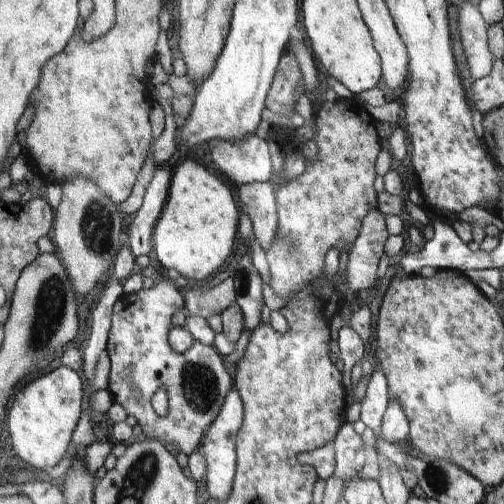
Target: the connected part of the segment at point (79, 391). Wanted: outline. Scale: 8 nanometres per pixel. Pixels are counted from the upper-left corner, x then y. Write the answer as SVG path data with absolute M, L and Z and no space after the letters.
M60 364L56 370L36 378L36 380L26 384L24 388L18 389L14 393L14 402L10 404L5 420L5 435L10 436L12 448L16 452L15 462L44 474L65 457L72 432L74 432L74 428L76 428L76 424L82 416L80 406L82 398L84 398L84 388L84 382L82 382L80 374Z

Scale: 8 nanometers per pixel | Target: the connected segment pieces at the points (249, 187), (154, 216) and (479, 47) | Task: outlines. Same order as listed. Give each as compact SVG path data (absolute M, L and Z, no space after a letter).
M256 182L238 186L238 200L242 202L240 211L248 214L252 222L252 228L256 240L260 243L262 250L270 250L270 244L274 244L276 230L278 228L277 202L275 192L270 182Z
M160 166L155 168L152 180L144 194L142 206L130 222L129 249L135 257L148 256L152 250L154 228L166 206L171 178L172 173L166 168Z
M462 4L458 16L460 40L473 80L490 74L493 56L488 48L488 27L477 6Z

